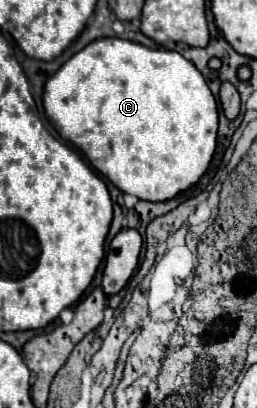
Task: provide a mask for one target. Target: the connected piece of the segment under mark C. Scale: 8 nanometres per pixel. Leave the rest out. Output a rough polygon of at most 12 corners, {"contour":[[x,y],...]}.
{"contour":[[90,42],[46,84],[62,140],[124,194],[208,170],[218,106],[178,52]]}

